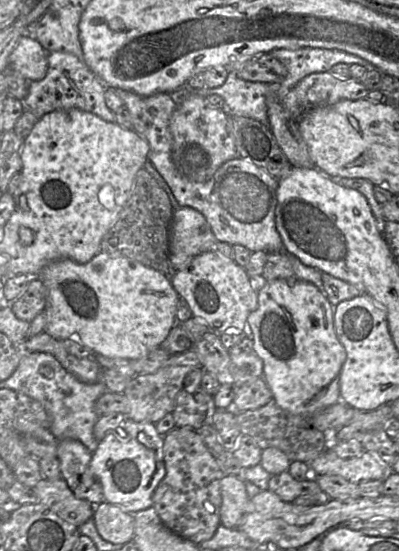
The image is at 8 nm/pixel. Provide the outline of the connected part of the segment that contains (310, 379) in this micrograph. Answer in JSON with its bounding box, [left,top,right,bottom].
[246,280,346,417]

